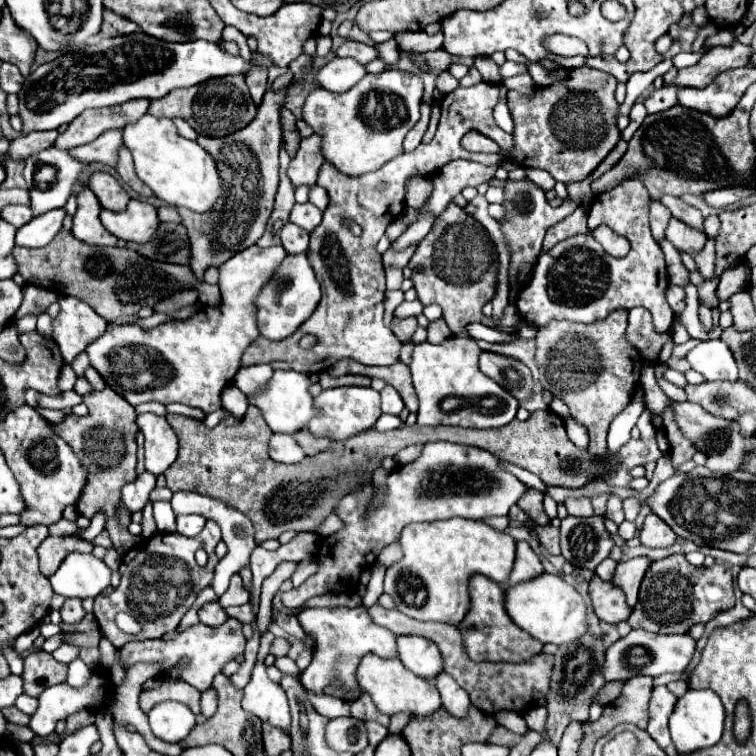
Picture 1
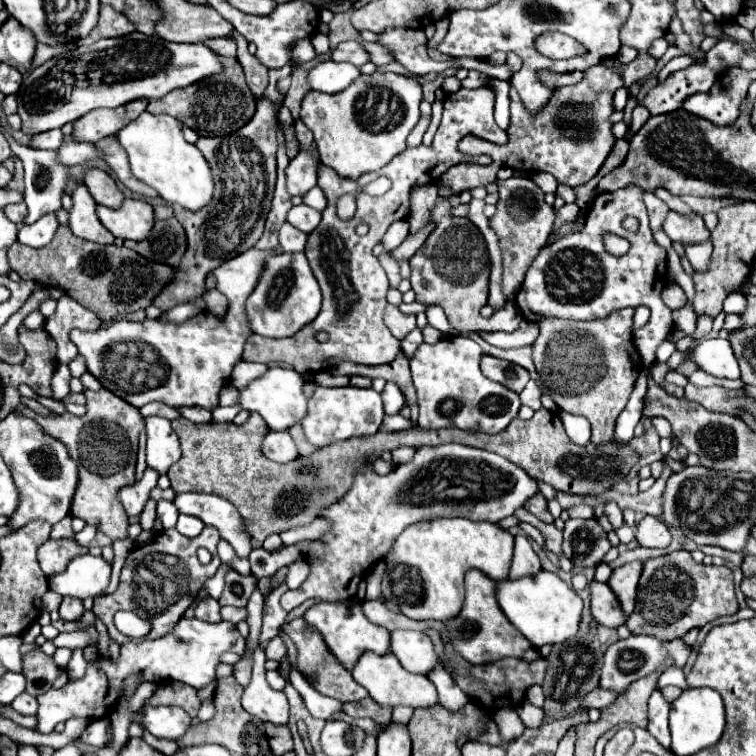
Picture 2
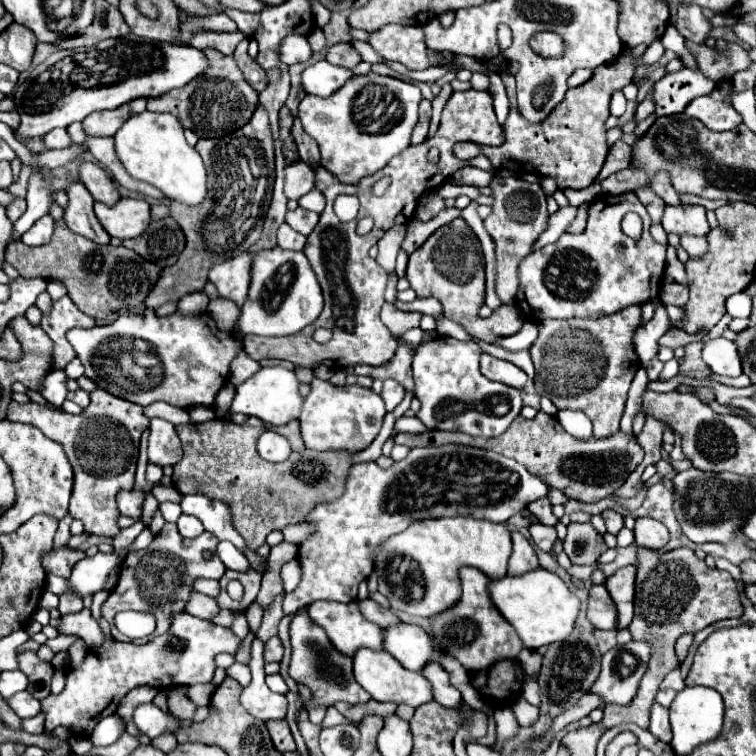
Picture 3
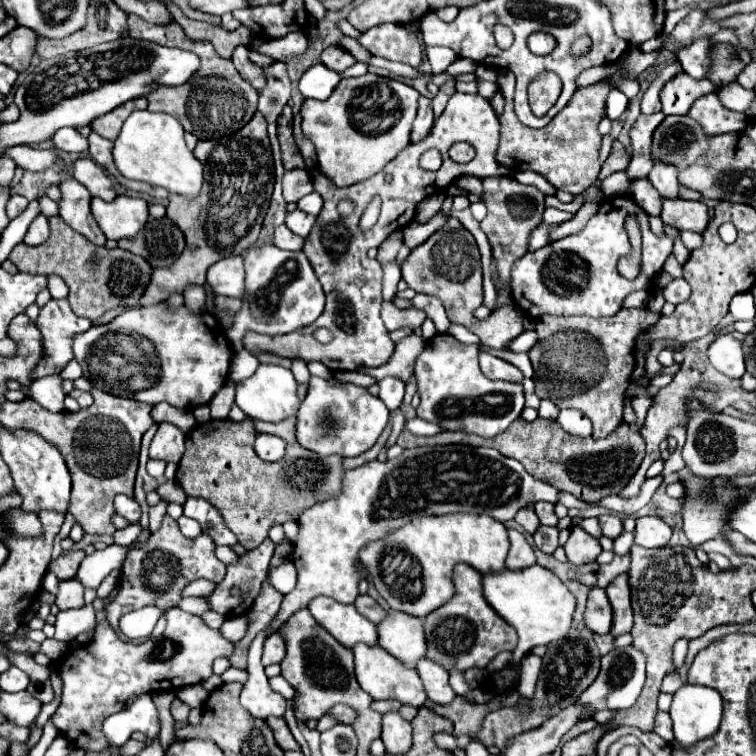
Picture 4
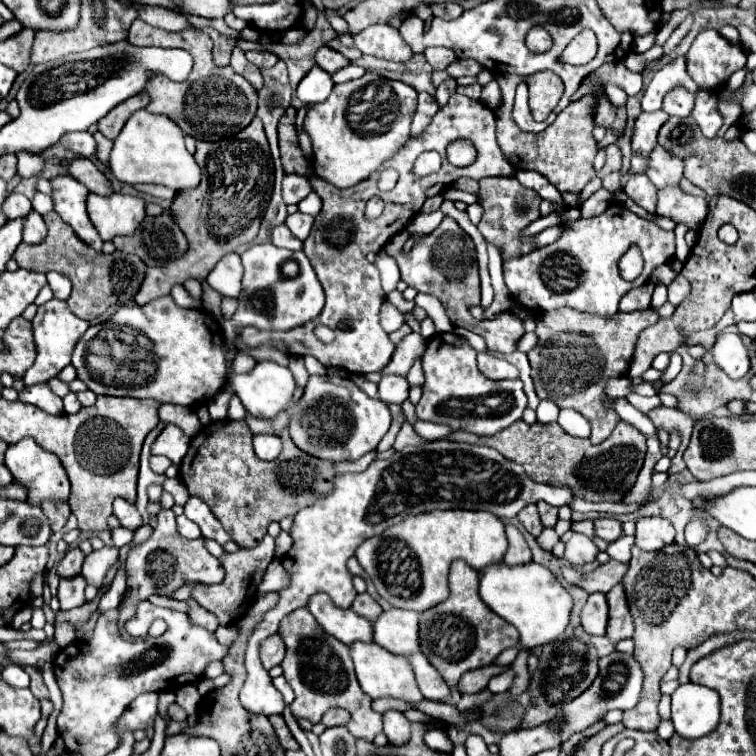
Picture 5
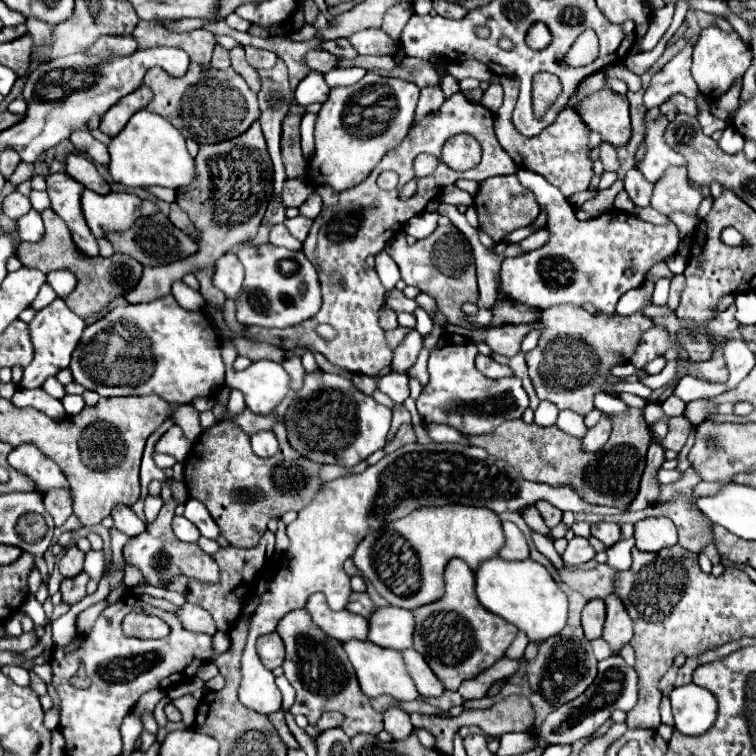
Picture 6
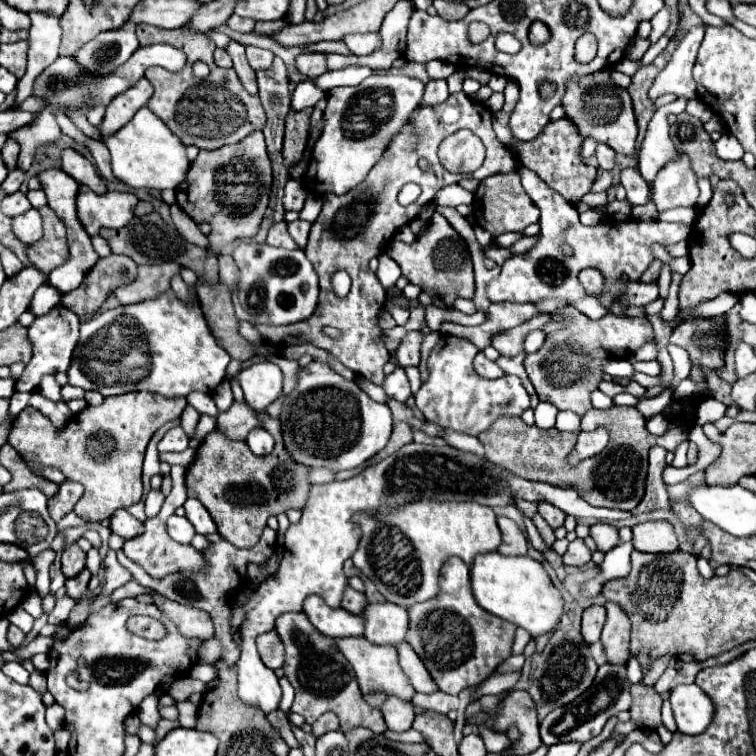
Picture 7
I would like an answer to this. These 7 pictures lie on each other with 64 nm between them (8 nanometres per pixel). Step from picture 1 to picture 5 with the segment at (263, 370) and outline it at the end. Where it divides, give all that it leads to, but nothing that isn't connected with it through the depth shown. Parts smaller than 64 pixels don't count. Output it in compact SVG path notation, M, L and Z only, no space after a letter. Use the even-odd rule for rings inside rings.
M238 352L236 358L234 358L234 362L232 362L232 370L236 374L244 374L244 372L250 372L254 368L254 364L256 364L256 360L252 356Z

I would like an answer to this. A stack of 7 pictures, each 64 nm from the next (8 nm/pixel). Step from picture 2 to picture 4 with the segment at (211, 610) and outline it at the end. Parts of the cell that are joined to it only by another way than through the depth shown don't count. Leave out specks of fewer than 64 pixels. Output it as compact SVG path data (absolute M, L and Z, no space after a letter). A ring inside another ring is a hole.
M182 598L182 600L178 602L178 608L184 610L184 612L192 612L192 614L196 614L196 616L204 614L206 610L210 610L208 602L204 602L202 598Z

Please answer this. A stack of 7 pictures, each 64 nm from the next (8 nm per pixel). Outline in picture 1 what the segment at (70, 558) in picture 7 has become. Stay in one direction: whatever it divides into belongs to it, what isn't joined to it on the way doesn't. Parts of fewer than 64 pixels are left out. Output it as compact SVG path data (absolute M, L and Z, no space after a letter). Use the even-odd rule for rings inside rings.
M48 536L40 544L40 572L44 576L52 576L70 552L92 552L92 544L84 542L78 536L66 536L66 538Z

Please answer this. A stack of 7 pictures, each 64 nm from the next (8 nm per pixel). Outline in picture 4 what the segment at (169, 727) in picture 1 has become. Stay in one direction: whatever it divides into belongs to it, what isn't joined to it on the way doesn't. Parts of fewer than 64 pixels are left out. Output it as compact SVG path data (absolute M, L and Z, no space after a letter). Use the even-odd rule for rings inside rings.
M142 694L126 710L112 714L112 718L104 722L104 734L108 736L112 746L122 746L136 730L144 732L148 740L152 740L160 732L158 710L150 694Z

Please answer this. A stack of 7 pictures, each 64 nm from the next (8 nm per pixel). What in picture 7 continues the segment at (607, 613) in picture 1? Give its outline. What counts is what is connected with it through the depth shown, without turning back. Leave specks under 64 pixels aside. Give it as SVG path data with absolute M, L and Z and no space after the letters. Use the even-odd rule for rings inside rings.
M590 606L582 614L582 638L586 644L600 640L602 626L606 622L606 610L602 606Z

